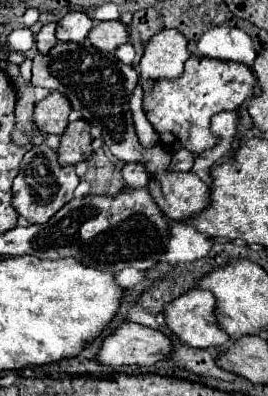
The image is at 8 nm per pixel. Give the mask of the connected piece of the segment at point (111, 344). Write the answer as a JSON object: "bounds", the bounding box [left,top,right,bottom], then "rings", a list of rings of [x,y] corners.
{"bounds":[98,322,172,368],"rings":[[[122,322],[110,336],[102,340],[98,350],[98,362],[110,368],[120,366],[154,366],[160,360],[170,356],[172,344],[170,338],[158,330]]]}

